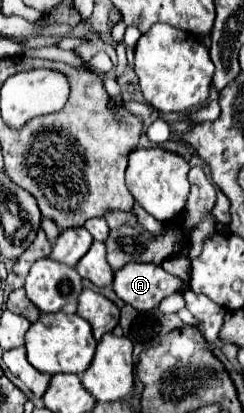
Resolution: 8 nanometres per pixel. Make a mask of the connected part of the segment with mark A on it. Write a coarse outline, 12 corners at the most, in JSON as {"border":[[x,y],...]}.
{"border":[[125,264],[113,290],[137,310],[157,308],[187,280],[157,264]]}

